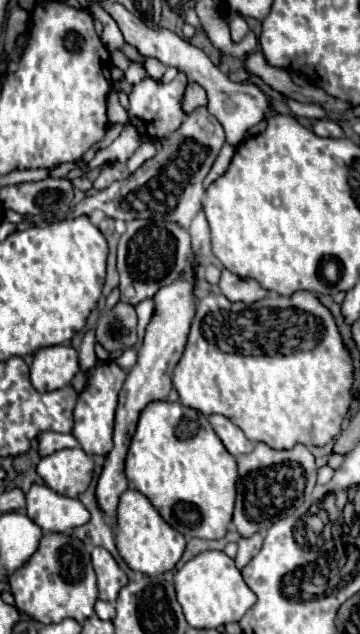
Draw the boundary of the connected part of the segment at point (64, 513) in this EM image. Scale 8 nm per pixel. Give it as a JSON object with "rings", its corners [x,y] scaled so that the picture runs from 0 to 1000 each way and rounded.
{"rings":[[[86,767],[69,789],[75,814],[119,839],[186,842],[247,823],[247,808],[214,785],[164,782],[136,767]]]}

